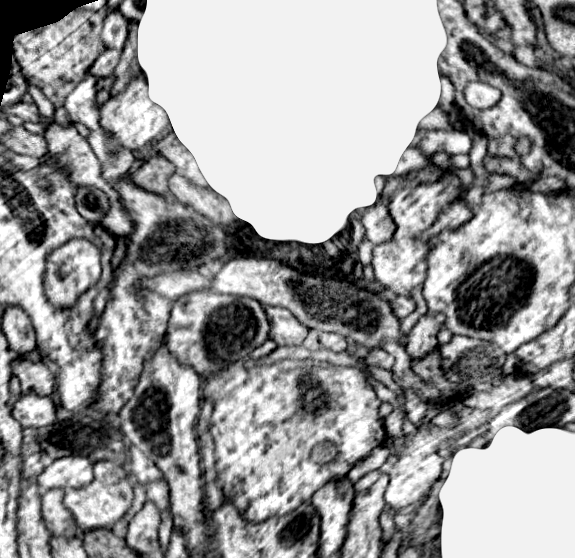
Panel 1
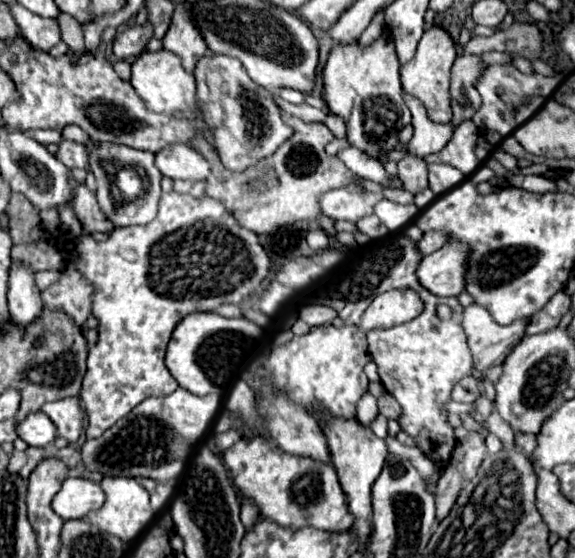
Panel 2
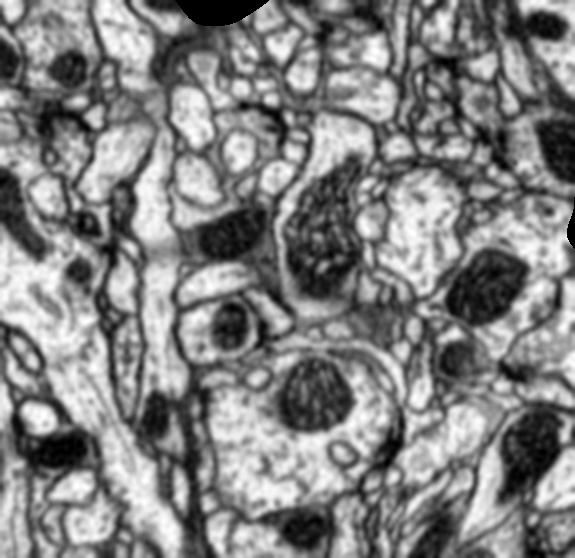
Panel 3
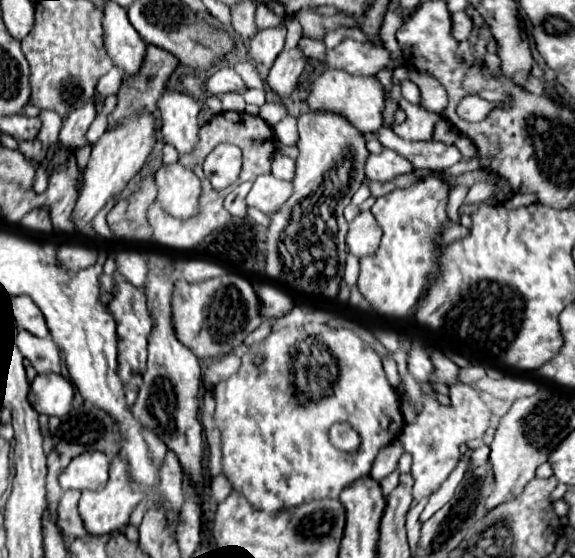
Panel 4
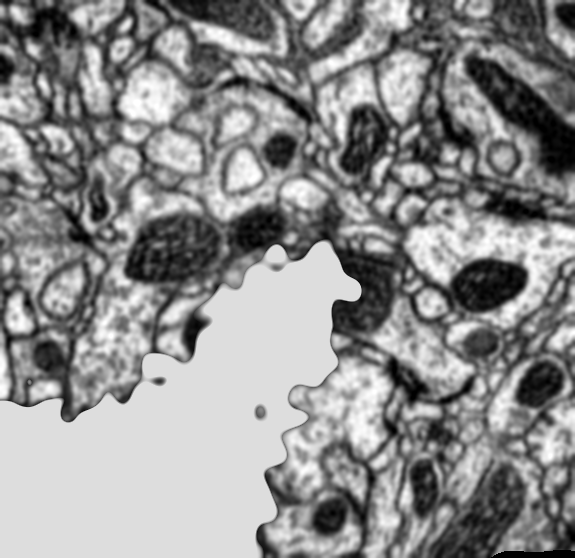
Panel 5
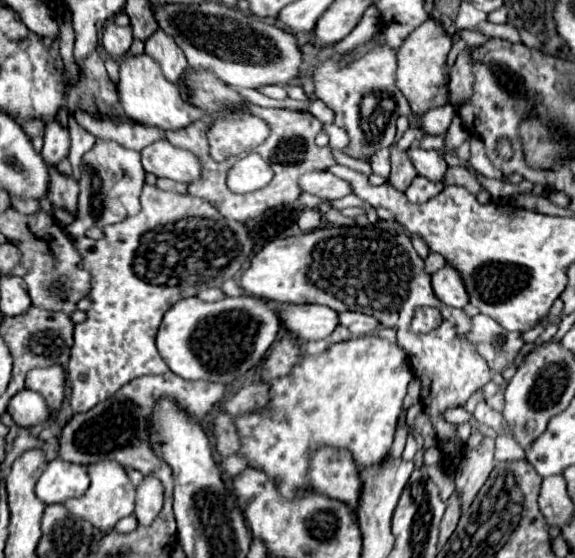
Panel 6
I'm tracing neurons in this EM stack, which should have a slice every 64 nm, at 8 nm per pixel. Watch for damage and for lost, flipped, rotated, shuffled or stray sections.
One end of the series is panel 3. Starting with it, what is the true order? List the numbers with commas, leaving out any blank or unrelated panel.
3, 4, 1, 5, 6, 2

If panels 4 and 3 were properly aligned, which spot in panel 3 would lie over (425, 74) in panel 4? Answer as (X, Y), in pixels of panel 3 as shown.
(440, 70)

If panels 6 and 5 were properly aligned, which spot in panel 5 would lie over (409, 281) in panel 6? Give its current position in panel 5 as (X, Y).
(394, 297)

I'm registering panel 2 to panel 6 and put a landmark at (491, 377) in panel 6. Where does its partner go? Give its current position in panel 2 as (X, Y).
(478, 374)

